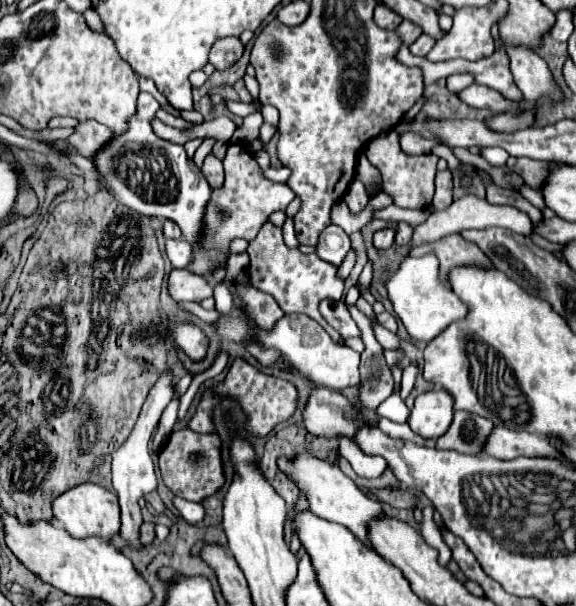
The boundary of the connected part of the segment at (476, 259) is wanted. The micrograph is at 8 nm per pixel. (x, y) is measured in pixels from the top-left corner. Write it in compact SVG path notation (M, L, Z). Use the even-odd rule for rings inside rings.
M451 234L433 244L435 256L439 258L439 280L445 288L449 284L449 270L457 266L477 266L477 268L491 268L491 260L473 244L465 242L461 234Z

